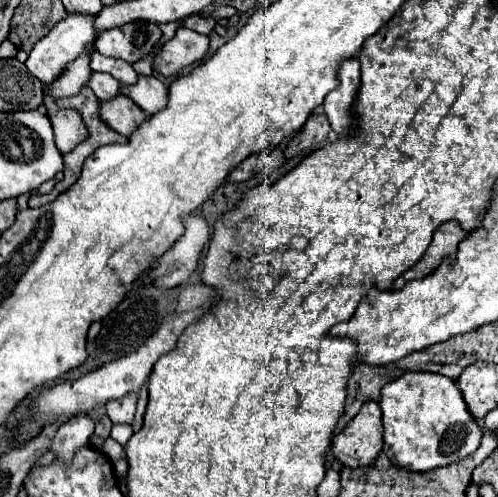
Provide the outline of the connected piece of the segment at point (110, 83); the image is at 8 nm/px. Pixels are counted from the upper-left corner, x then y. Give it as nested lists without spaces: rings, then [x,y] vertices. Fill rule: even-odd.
[[[92,72],[88,86],[94,90],[98,100],[110,100],[118,94],[118,80],[114,80],[110,74],[102,74],[102,72]]]

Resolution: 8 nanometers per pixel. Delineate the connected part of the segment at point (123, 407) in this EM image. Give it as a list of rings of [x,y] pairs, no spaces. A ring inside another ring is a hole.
[[[132,392],[122,400],[112,400],[110,404],[106,404],[106,410],[114,424],[130,424],[136,412],[136,394]]]

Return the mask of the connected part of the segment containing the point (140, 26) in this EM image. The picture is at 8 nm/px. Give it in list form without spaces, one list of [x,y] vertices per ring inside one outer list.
[[[130,22],[120,28],[106,30],[98,36],[94,48],[104,56],[122,58],[130,64],[148,56],[156,42],[162,38],[158,24],[152,22]]]

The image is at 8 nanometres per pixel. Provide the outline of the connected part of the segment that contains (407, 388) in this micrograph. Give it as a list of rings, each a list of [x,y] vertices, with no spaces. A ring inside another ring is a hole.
[[[406,372],[382,388],[378,400],[384,426],[384,452],[400,468],[426,472],[470,456],[482,438],[482,428],[470,416],[454,380],[432,372]]]

